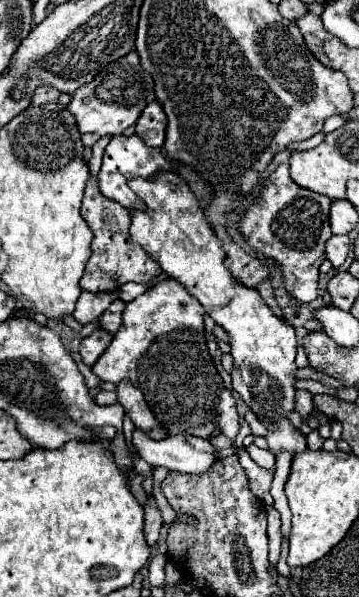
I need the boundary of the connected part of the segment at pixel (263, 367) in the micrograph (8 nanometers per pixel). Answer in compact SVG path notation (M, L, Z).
M160 173L156 179L132 179L130 189L146 203L146 211L140 211L138 215L132 215L132 225L130 225L130 237L132 241L140 243L146 253L160 263L160 267L166 271L166 275L186 287L186 291L200 301L204 307L206 315L210 315L216 325L220 325L228 333L228 345L230 345L230 355L234 359L232 367L232 389L240 393L244 403L258 415L266 419L274 419L280 423L278 429L268 431L266 441L272 453L278 451L306 451L306 437L286 419L290 411L294 411L294 377L292 371L296 371L294 357L296 357L296 335L294 329L274 311L264 303L260 297L258 289L246 287L240 281L236 281L230 273L230 269L224 265L226 253L222 249L220 239L216 237L212 225L206 221L202 207L186 181L174 173Z

